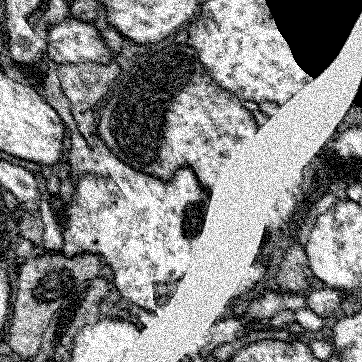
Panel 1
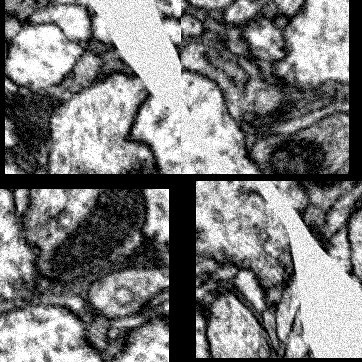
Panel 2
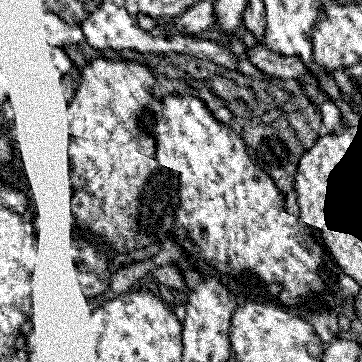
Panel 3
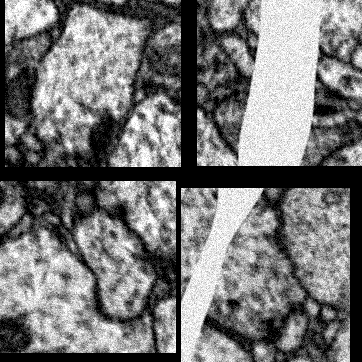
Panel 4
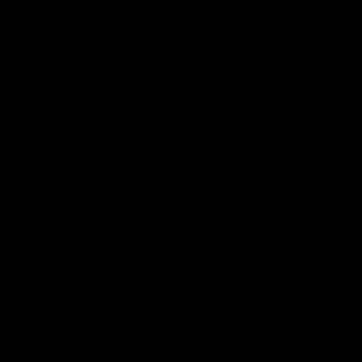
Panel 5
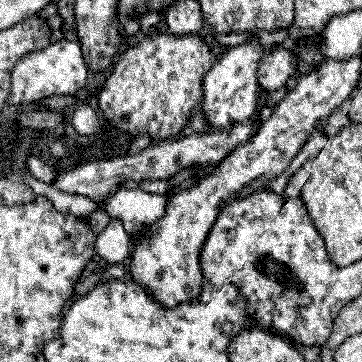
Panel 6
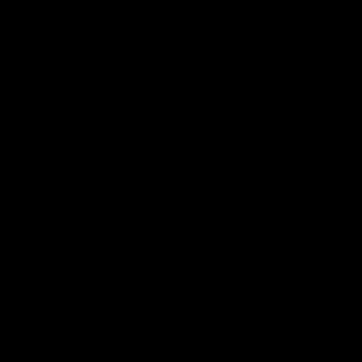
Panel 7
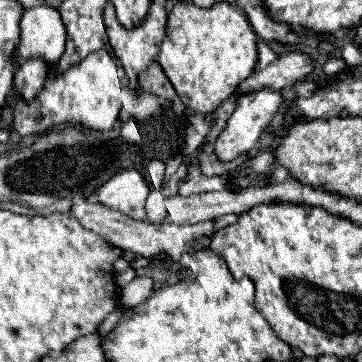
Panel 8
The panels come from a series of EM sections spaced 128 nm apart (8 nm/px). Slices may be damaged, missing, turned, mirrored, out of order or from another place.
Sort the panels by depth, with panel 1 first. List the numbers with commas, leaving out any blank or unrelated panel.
1, 2, 3, 4, 6, 8

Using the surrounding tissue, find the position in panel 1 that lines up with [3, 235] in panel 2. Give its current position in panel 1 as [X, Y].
[230, 69]

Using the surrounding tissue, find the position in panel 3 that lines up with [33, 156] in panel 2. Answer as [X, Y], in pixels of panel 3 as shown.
[11, 194]

